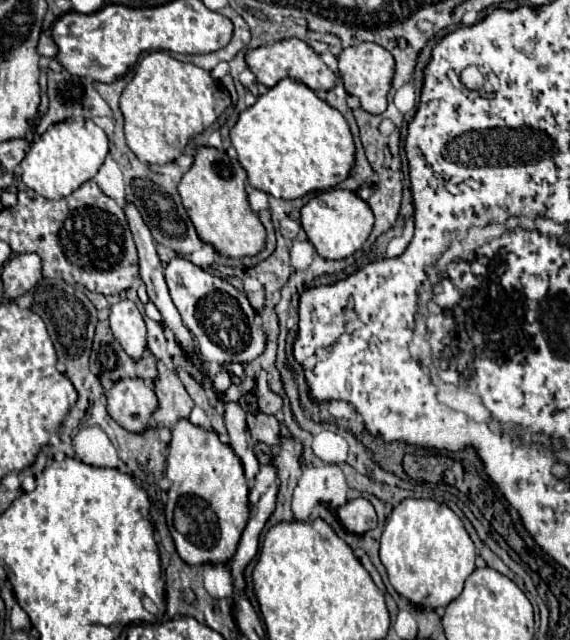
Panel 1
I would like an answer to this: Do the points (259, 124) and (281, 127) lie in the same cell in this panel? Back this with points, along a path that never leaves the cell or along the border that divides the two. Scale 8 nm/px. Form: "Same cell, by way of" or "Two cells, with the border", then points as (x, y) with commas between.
Same cell, by way of (269, 125)

